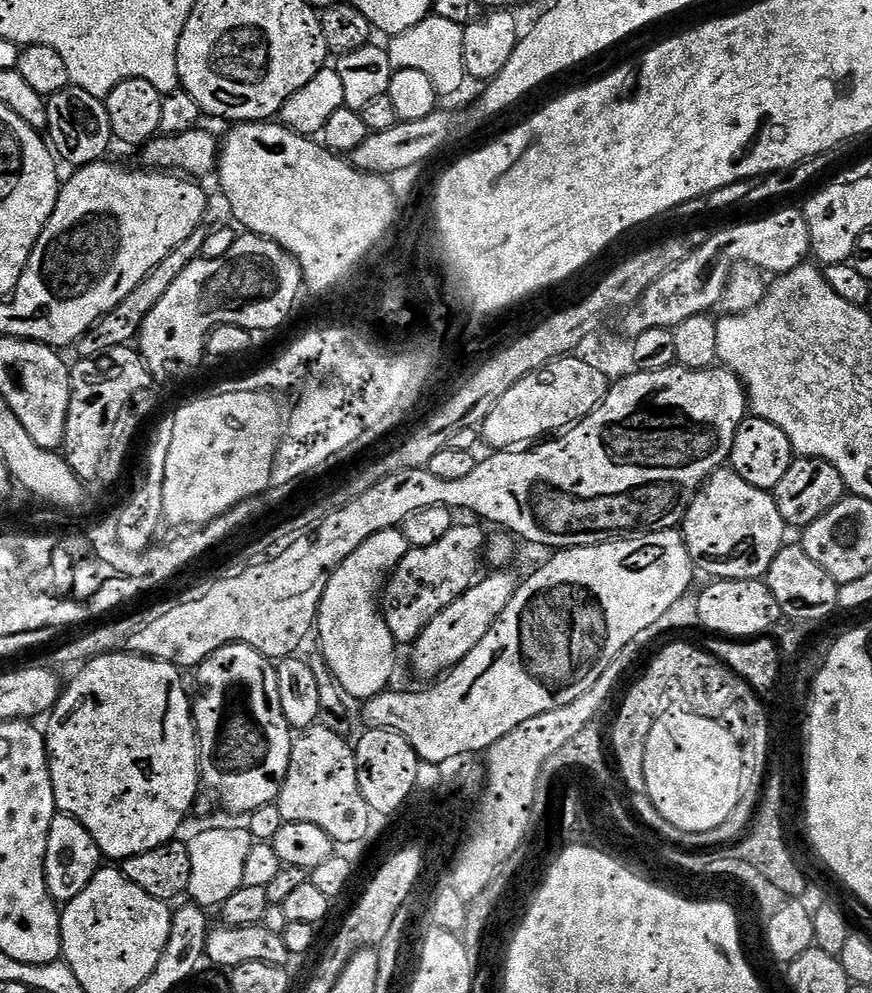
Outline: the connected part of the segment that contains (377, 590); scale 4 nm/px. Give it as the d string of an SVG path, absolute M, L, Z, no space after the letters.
M391 528L374 534L355 556L346 558L343 568L328 583L320 603L318 636L324 642L324 654L332 667L331 675L349 697L357 702L385 691L396 668L398 645L384 621L381 596L396 563L408 552L410 545L403 531Z

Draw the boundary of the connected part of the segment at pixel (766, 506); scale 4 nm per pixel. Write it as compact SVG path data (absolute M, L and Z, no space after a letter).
M725 466L704 483L682 525L682 535L693 565L718 580L759 580L767 577L770 562L785 547L786 525L778 514L776 497L750 486Z

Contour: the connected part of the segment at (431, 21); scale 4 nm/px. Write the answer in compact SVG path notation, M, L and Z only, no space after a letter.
M430 14L418 26L412 26L410 30L391 37L386 47L393 69L422 70L422 74L426 74L426 78L434 82L441 97L454 95L468 76L464 57L464 28L458 26L458 22L450 22L446 18Z

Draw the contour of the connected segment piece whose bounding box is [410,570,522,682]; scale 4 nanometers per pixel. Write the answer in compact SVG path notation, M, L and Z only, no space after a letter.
M496 570L491 573L493 576L485 575L477 579L472 588L462 594L462 598L455 600L442 614L438 614L438 618L434 618L434 622L430 622L430 626L426 626L410 648L412 668L418 675L425 676L428 682L443 677L460 664L462 658L466 658L466 654L470 654L470 650L482 642L482 638L486 638L494 622L498 622L502 612L510 606L510 600L522 583L521 577L508 571L512 570Z

